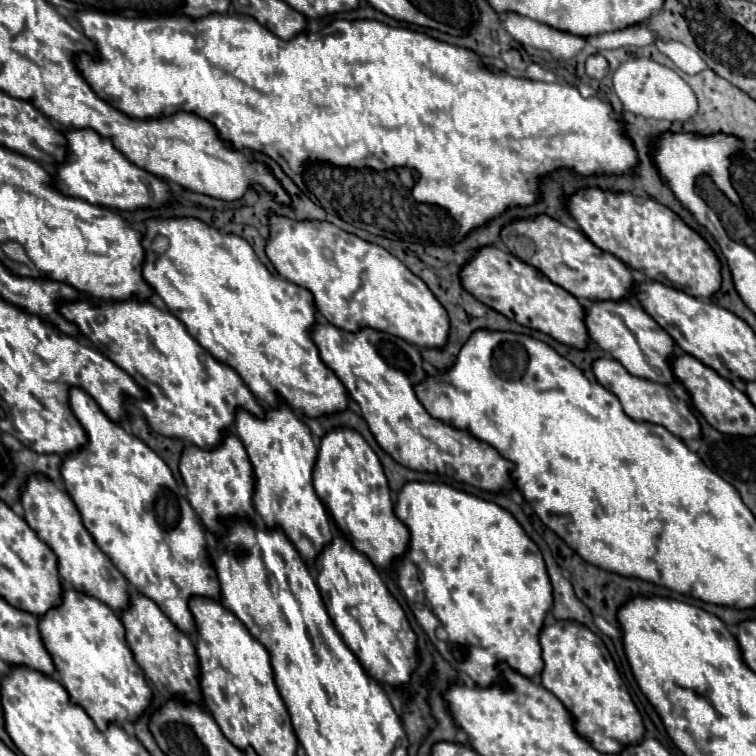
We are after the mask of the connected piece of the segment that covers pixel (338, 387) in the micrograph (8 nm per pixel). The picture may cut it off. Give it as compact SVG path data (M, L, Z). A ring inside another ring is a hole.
M150 218L148 222L152 224L152 232L156 228L156 232L166 236L170 244L166 252L156 256L154 270L142 270L146 284L150 284L150 288L164 300L168 310L184 322L188 332L200 342L202 348L238 372L256 400L272 408L278 404L278 400L284 400L294 410L300 410L312 418L346 408L346 388L320 360L318 348L310 338L316 308L312 294L306 288L276 278L258 260L252 246L244 238L212 228L198 218Z

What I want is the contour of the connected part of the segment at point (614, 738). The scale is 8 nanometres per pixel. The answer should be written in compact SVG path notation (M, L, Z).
M556 620L540 632L544 670L540 682L570 712L576 732L604 754L618 754L620 748L636 744L644 736L642 718L620 680L614 662L608 664L604 642L584 624L572 620Z

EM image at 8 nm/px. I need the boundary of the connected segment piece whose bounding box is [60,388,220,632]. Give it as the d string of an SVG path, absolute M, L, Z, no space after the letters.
M70 388L68 402L74 416L82 424L88 442L64 456L60 474L68 496L72 498L72 502L80 512L84 528L90 532L90 536L100 546L100 550L112 560L112 564L128 578L128 582L138 592L154 600L160 606L160 610L182 632L192 632L194 620L192 620L192 612L188 610L188 598L208 596L218 600L220 584L218 584L216 570L208 560L204 532L198 520L194 522L194 510L190 502L180 494L168 464L148 444L144 444L134 434L126 432L118 422L110 420L90 394L86 394L82 388Z

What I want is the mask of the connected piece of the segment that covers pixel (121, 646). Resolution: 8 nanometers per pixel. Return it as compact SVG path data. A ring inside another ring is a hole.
M64 588L62 602L40 616L38 628L70 700L82 706L100 730L112 722L134 722L144 712L152 690L126 644L124 626L114 608L82 590Z

